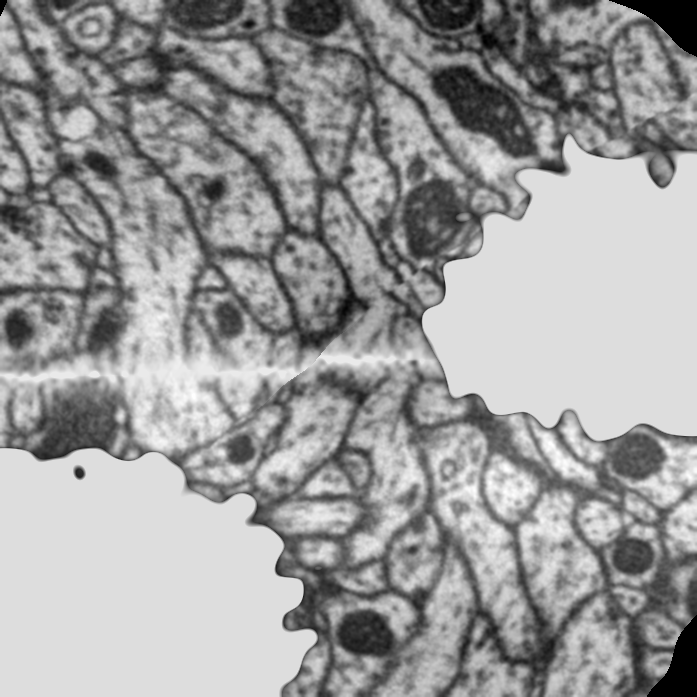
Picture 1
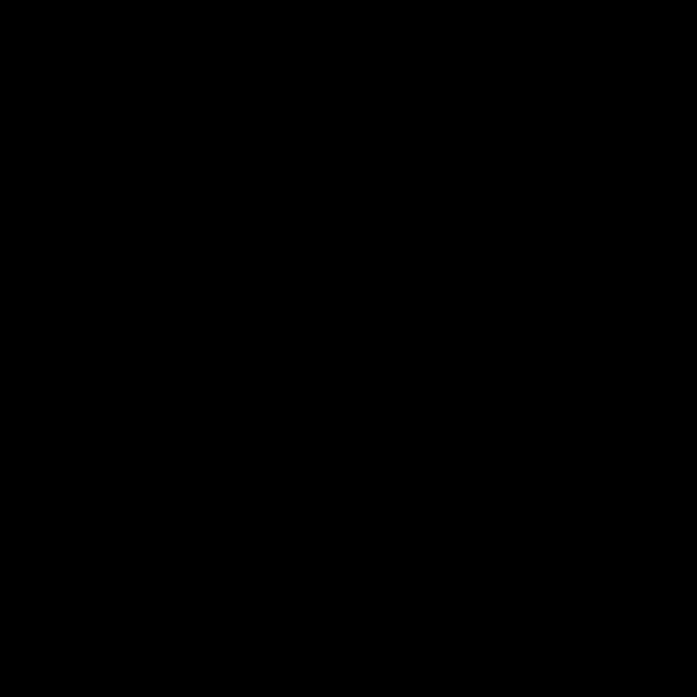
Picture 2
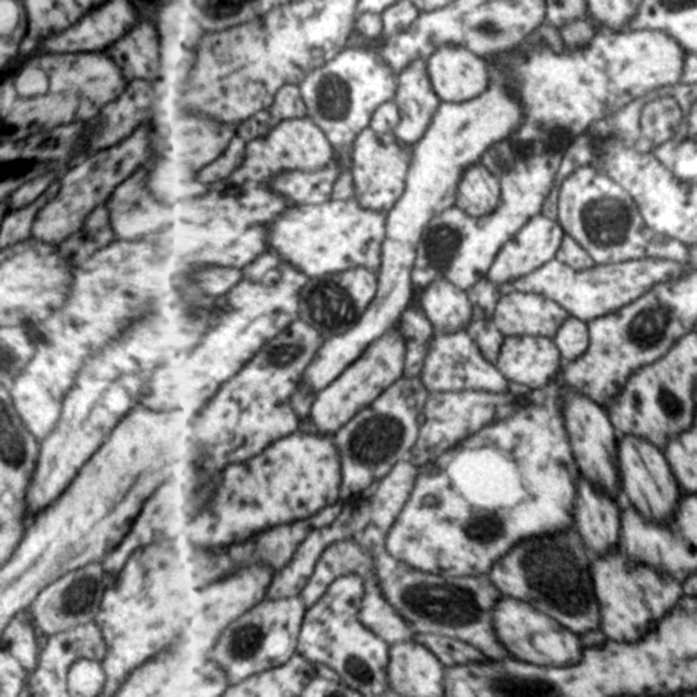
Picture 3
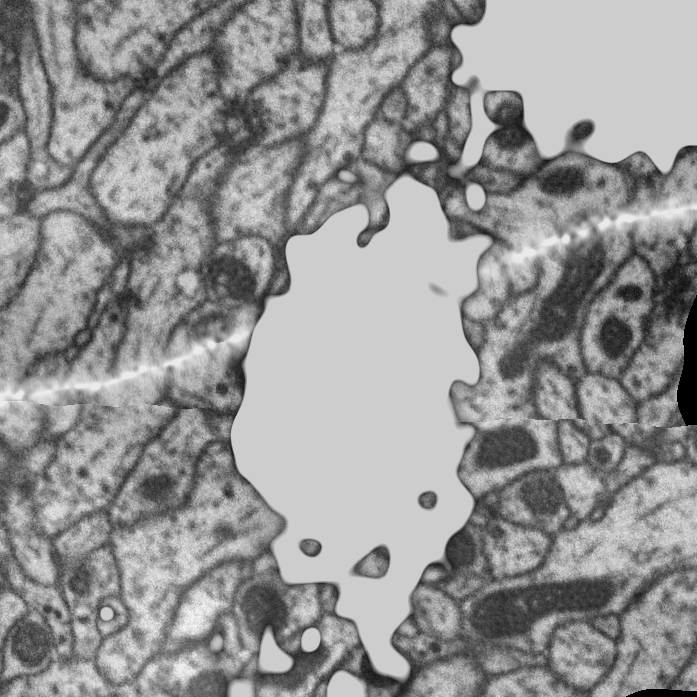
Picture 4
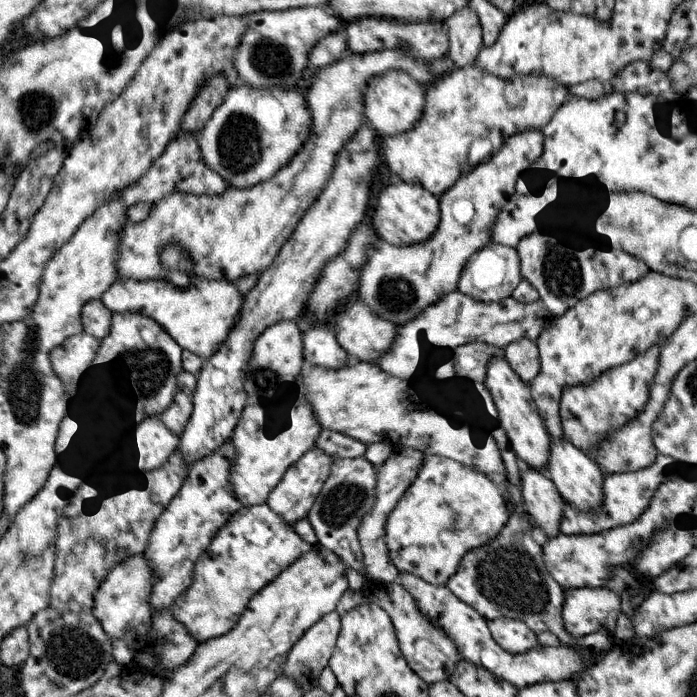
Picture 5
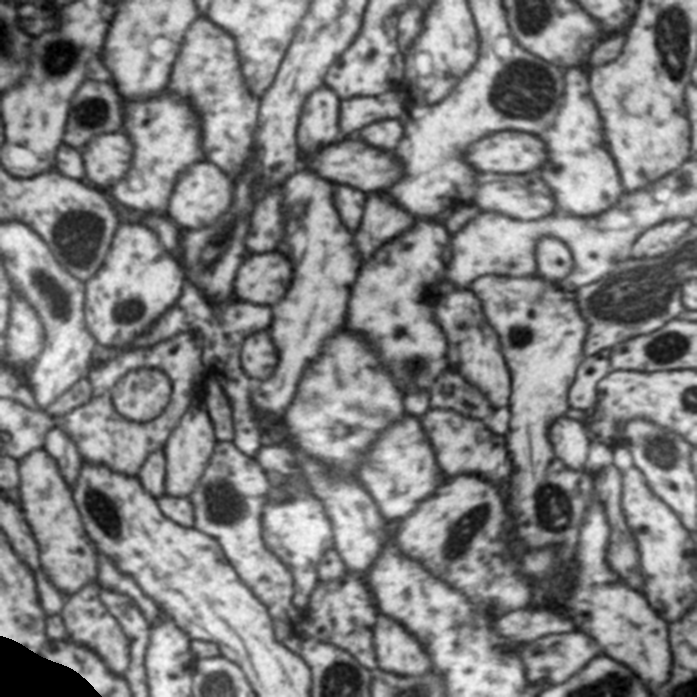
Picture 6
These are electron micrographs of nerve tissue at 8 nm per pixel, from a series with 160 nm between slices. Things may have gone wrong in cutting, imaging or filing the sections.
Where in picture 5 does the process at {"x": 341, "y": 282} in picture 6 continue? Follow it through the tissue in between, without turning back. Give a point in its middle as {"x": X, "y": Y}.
{"x": 455, "y": 320}

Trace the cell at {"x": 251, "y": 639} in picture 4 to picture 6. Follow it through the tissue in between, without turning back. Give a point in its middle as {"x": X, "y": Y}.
{"x": 571, "y": 441}

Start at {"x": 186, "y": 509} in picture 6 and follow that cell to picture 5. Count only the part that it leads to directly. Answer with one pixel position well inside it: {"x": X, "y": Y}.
{"x": 98, "y": 316}

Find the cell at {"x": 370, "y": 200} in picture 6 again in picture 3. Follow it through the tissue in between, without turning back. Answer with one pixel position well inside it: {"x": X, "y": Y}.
{"x": 519, "y": 313}

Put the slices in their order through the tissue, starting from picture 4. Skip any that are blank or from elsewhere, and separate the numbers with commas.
4, 3, 5, 1, 6

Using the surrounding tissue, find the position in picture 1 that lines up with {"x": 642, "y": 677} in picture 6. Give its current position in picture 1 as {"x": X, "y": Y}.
{"x": 6, "y": 18}

